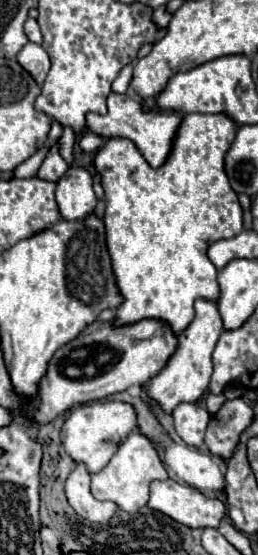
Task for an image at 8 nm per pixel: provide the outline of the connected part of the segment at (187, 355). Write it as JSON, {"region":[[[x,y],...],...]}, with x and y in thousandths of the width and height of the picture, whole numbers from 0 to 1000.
{"region":[[[764,539],[756,542],[756,575],[694,604],[686,632],[647,650],[647,661],[562,694],[578,715],[616,723],[616,730],[647,744],[663,744],[678,737],[678,730],[694,730],[709,723],[756,726],[764,719],[779,719],[795,712],[810,683],[818,683],[818,668],[826,668],[818,640],[826,640],[826,629],[841,622],[841,611],[849,611],[857,596],[864,596],[864,578],[849,571],[841,546],[810,542],[810,539]]]}

